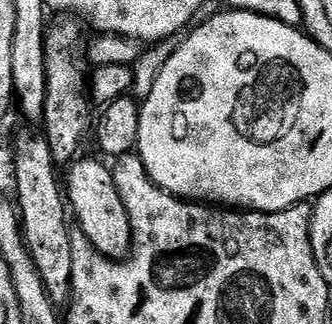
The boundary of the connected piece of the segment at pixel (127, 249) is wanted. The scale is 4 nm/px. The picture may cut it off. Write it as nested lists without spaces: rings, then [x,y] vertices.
[[[77,159],[68,166],[67,172],[73,178],[67,181],[67,205],[75,218],[76,224],[91,239],[91,243],[104,257],[118,263],[124,262],[134,248],[133,228],[127,215],[127,207],[123,207],[123,199],[119,199],[119,191],[115,191],[113,170],[104,160],[81,161]]]

